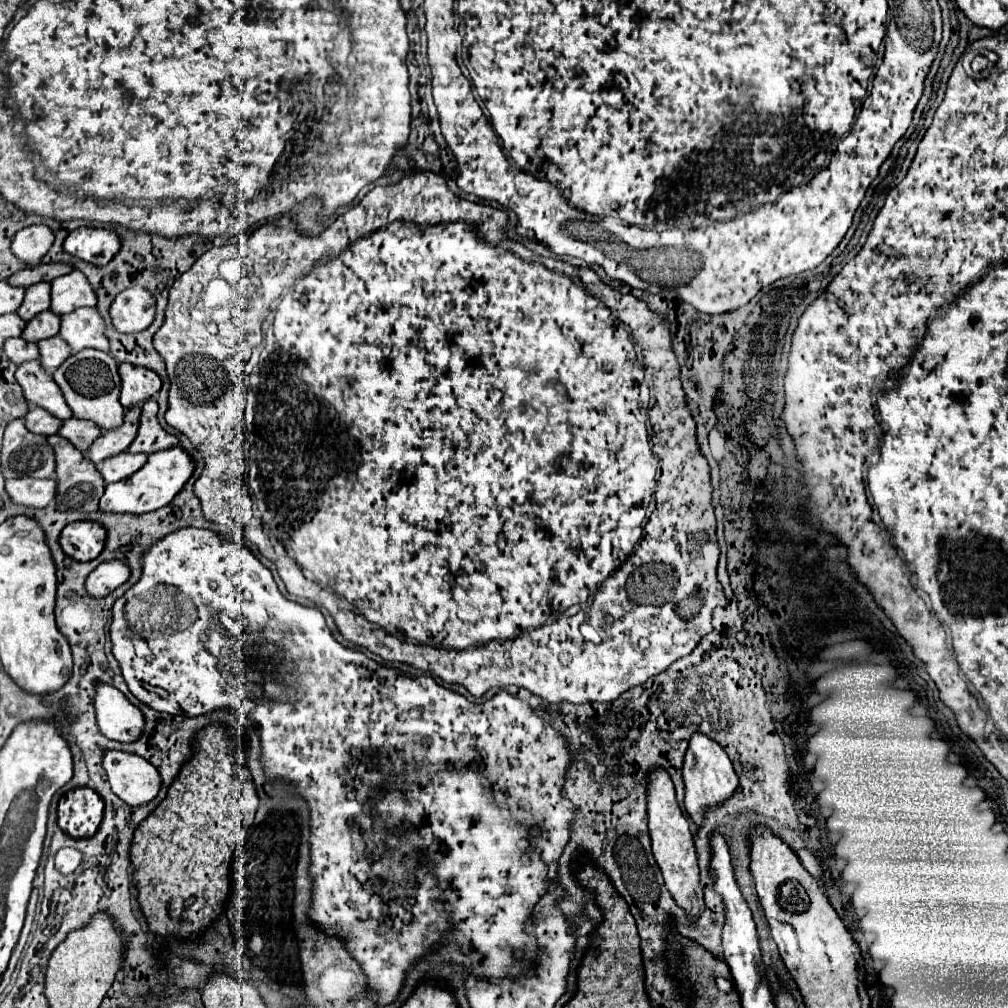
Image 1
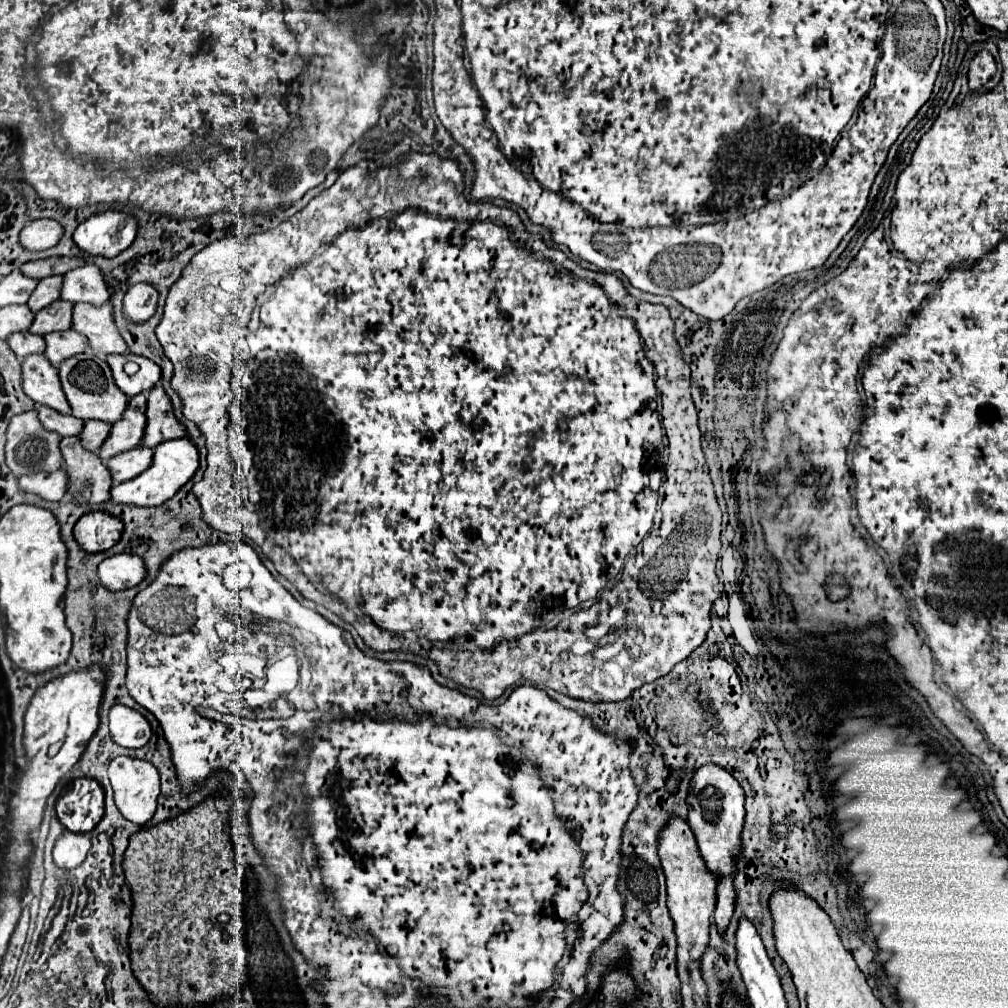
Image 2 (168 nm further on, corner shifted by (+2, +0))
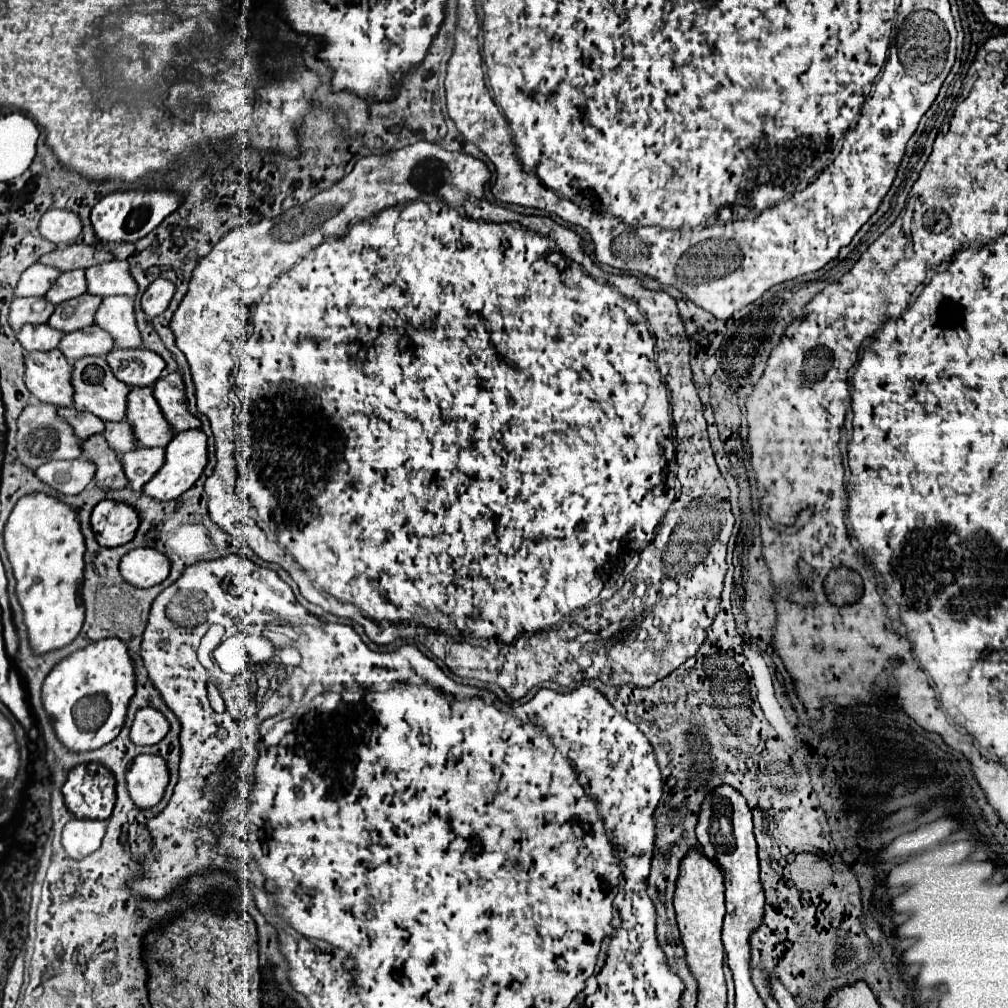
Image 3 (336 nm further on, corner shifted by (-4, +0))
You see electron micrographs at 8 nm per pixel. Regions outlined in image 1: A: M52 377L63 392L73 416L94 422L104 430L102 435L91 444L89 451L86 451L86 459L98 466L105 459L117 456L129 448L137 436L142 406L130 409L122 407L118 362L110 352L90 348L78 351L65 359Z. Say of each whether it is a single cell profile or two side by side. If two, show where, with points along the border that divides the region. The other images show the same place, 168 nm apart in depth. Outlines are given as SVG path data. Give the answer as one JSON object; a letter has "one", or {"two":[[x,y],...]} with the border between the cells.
{"A":{"two":[[126,409],[123,421],[118,426],[104,431]]}}

